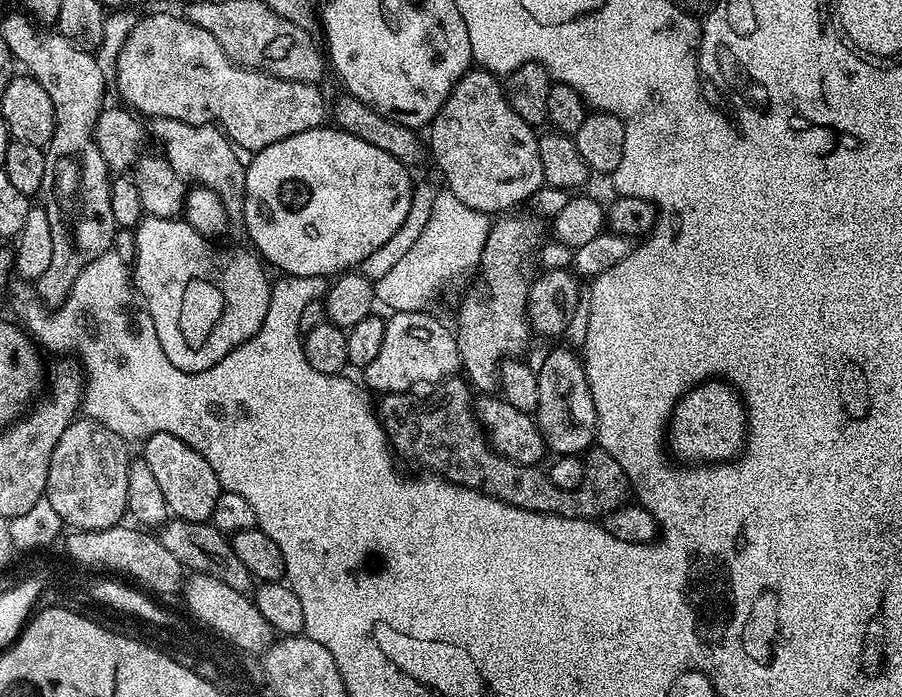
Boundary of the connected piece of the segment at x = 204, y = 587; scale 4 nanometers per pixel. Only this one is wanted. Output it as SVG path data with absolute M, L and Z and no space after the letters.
M192 574L184 581L183 596L190 602L195 613L191 617L202 617L206 626L210 626L221 635L221 638L233 649L241 648L244 652L263 653L274 643L272 627L258 614L258 606L251 595L230 590L226 582L218 582L213 576Z

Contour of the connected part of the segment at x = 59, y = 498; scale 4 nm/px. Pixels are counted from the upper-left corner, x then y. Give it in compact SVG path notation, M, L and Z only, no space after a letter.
M77 418L70 426L66 426L66 434L58 438L58 446L50 454L50 470L46 474L46 499L58 518L72 530L106 530L121 523L125 519L128 510L126 498L126 478L128 477L129 445L114 430L106 430L98 422L87 418Z

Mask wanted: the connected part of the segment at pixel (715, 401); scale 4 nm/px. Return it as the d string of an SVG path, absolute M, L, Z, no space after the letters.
M713 378L689 388L676 402L666 424L666 444L671 455L685 465L722 464L740 455L747 430L748 413L739 392L731 384Z

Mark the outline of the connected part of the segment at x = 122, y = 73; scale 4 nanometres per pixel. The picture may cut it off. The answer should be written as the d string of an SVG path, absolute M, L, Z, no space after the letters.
M156 12L153 16L141 15L137 19L134 30L130 30L118 54L114 87L125 100L121 101L141 117L161 116L191 124L214 124L233 144L246 146L246 150L253 154L282 138L321 127L325 123L324 115L330 112L329 105L328 108L324 105L324 96L317 85L274 78L265 72L235 64L226 50L218 46L214 34L184 19L183 15L171 16L168 12Z

